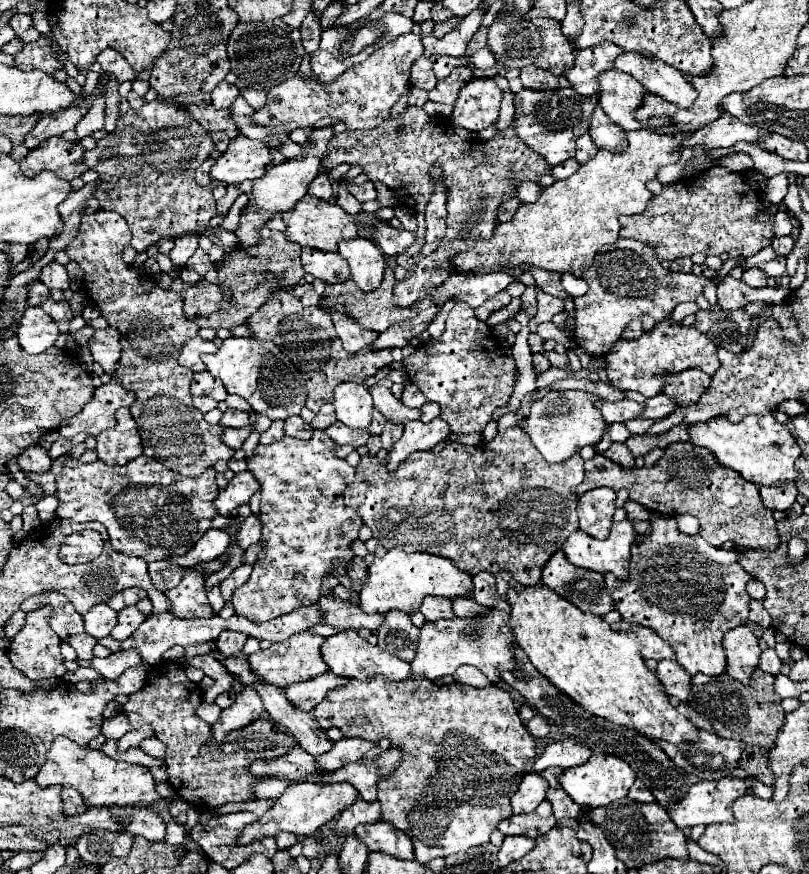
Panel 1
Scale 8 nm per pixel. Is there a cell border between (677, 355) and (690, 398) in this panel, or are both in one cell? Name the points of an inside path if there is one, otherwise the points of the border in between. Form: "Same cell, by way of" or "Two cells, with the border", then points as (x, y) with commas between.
Two cells, with the border (662, 393), (664, 388), (663, 373), (675, 373), (688, 370), (689, 368), (700, 368), (712, 377)

